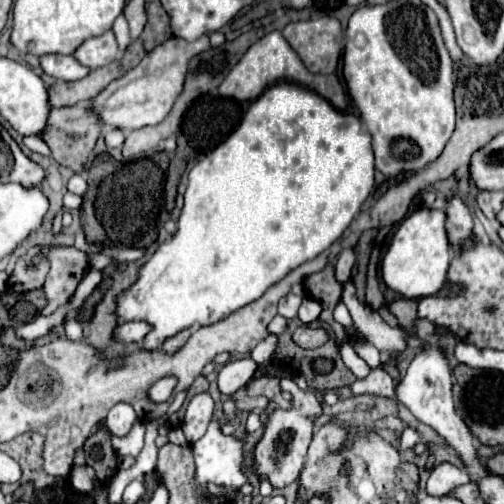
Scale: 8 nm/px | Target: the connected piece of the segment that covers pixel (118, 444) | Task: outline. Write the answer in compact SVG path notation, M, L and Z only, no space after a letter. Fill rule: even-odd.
M138 420L130 430L130 436L124 436L124 438L112 436L112 444L114 444L116 454L120 458L122 456L138 456L142 446L144 446L144 434L145 423L142 420Z

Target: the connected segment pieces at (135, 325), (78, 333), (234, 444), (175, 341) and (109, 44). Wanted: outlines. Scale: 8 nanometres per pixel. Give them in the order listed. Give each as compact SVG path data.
M128 322L116 328L114 336L124 342L124 344L132 344L132 342L140 342L146 332L150 332L150 324L142 324L142 322Z
M70 316L70 318L66 320L64 328L66 328L66 336L68 336L70 340L80 340L80 338L82 338L82 326L80 326L80 322L76 320L76 316Z
M210 422L206 434L192 444L194 460L196 460L196 486L206 490L206 484L212 482L222 488L240 488L246 478L242 474L242 440L234 436L224 436L220 432L218 422Z
M186 330L186 332L180 332L178 336L174 336L174 338L170 338L170 340L166 340L166 344L162 346L162 350L166 352L166 354L174 354L174 352L178 352L184 344L186 344L186 340L190 338L190 330Z
M108 30L106 34L98 36L98 38L90 38L86 40L76 52L74 58L88 66L88 68L100 68L100 66L108 66L110 62L114 62L118 58L118 44L114 38L114 32Z

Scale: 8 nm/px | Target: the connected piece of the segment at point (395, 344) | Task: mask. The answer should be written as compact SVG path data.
M348 280L344 284L344 294L342 294L342 300L346 304L346 308L350 310L352 314L352 320L354 320L354 328L358 334L354 334L356 338L364 340L364 342L370 342L374 344L380 354L390 354L390 352L404 352L406 350L406 336L408 336L408 330L402 328L402 326L388 326L380 314L376 310L372 310L370 306L366 304L360 304L356 300L356 288L354 284Z

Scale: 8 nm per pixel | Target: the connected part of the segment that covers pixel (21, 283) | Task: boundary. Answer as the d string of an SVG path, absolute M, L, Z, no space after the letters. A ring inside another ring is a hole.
M30 248L26 256L22 256L14 268L14 272L8 278L8 288L14 294L22 294L22 292L30 292L36 288L42 288L46 276L48 276L48 264L46 258L42 258L42 262L36 268L28 268L28 260L32 256L36 256L40 252L40 248Z

